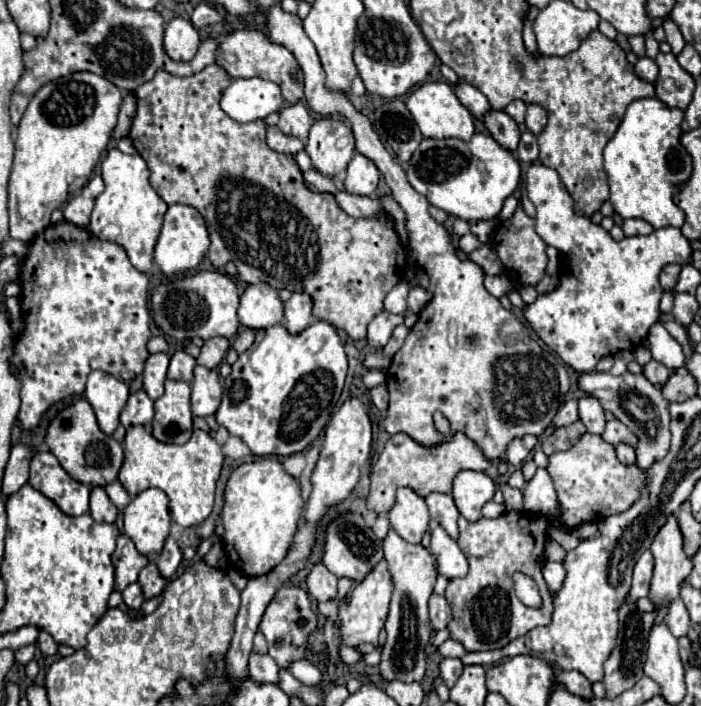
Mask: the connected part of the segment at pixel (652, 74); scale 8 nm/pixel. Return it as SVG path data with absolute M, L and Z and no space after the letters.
M641 58L641 60L637 60L637 64L635 64L635 74L641 78L641 80L647 80L647 82L655 82L657 80L657 64L655 64L655 60L651 60L651 58Z

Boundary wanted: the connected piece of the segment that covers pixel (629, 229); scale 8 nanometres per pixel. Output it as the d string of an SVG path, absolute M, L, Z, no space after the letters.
M639 218L623 220L621 228L623 228L625 236L637 236L637 234L651 234L653 232L653 226L649 226L645 220L639 220Z

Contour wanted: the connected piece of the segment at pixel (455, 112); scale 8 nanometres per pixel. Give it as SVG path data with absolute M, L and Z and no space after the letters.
M431 82L419 86L409 94L407 108L425 138L461 138L469 142L469 138L475 134L475 120L471 112L459 102L455 90L447 82Z

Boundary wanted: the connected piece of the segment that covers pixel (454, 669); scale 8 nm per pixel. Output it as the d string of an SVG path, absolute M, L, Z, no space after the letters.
M443 658L439 664L439 676L447 688L455 686L457 678L461 676L461 670L463 670L463 664L459 658Z

